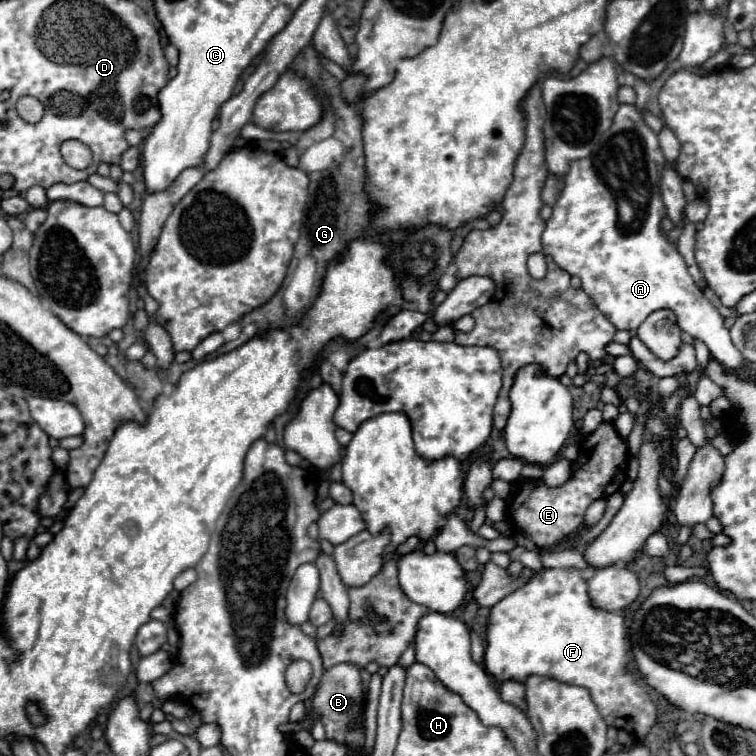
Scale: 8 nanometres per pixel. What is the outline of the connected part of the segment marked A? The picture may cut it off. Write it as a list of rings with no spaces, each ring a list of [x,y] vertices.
[[[621,104],[613,118],[613,126],[605,132],[603,138],[605,140],[601,148],[597,148],[591,158],[571,162],[571,170],[563,176],[563,190],[553,206],[553,216],[547,220],[547,228],[543,232],[543,254],[553,256],[555,264],[571,276],[579,276],[583,282],[581,288],[619,330],[637,330],[651,312],[667,308],[675,312],[677,324],[683,332],[703,340],[709,346],[715,360],[725,364],[729,370],[743,372],[747,376],[753,374],[755,370],[747,368],[745,358],[733,346],[721,314],[703,296],[703,292],[695,288],[693,278],[687,274],[683,256],[673,244],[669,244],[667,236],[661,232],[665,204],[661,200],[661,190],[657,184],[663,174],[665,158],[659,148],[657,134],[643,122],[643,116],[635,106]]]

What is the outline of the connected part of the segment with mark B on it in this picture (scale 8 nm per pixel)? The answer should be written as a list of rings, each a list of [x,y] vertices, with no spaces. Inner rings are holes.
[[[337,664],[333,668],[327,668],[313,696],[311,714],[315,718],[321,718],[327,732],[327,740],[335,740],[337,744],[355,742],[355,746],[363,746],[365,744],[365,694],[363,694],[359,666]],[[352,723],[356,723],[356,726],[352,727]]]

